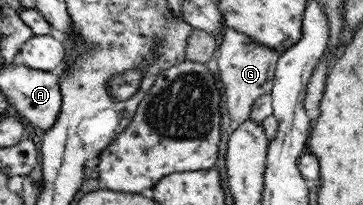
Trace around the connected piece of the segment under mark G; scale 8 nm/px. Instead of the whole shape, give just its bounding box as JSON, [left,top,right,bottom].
[213,26,281,128]

